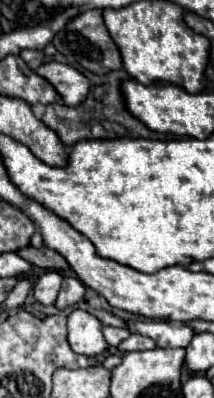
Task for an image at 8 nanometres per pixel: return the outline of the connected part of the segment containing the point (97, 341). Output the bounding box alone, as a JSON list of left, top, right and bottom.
[68,310,108,356]

